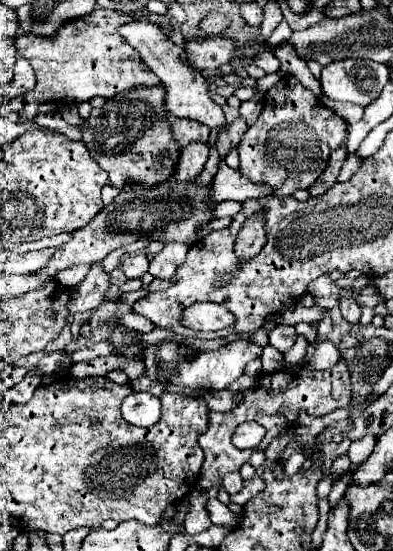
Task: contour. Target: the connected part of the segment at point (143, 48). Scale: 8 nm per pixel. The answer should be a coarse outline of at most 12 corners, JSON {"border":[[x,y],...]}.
{"border":[[148,22],[120,26],[166,84],[166,108],[224,128],[222,108],[184,48]]}

